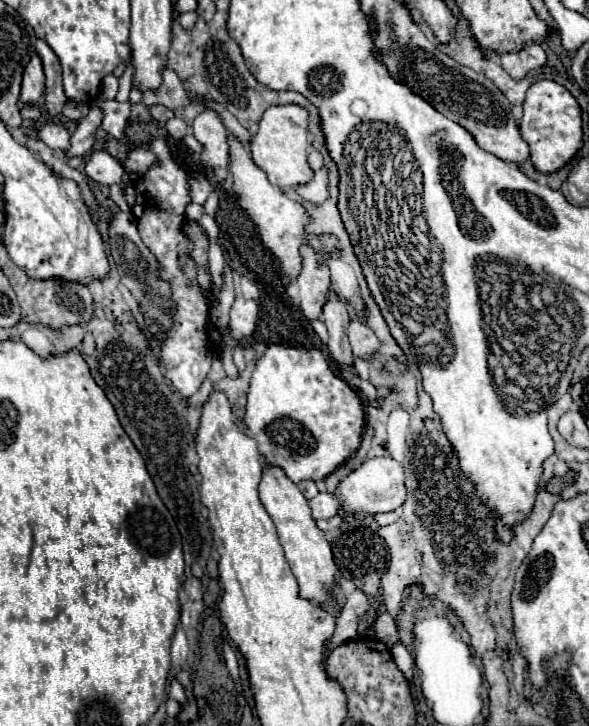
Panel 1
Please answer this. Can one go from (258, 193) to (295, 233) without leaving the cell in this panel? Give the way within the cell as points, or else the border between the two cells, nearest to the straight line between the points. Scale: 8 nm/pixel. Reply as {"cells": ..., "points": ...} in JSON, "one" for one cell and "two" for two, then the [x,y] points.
{"cells":"one","points":[[272,214]]}

